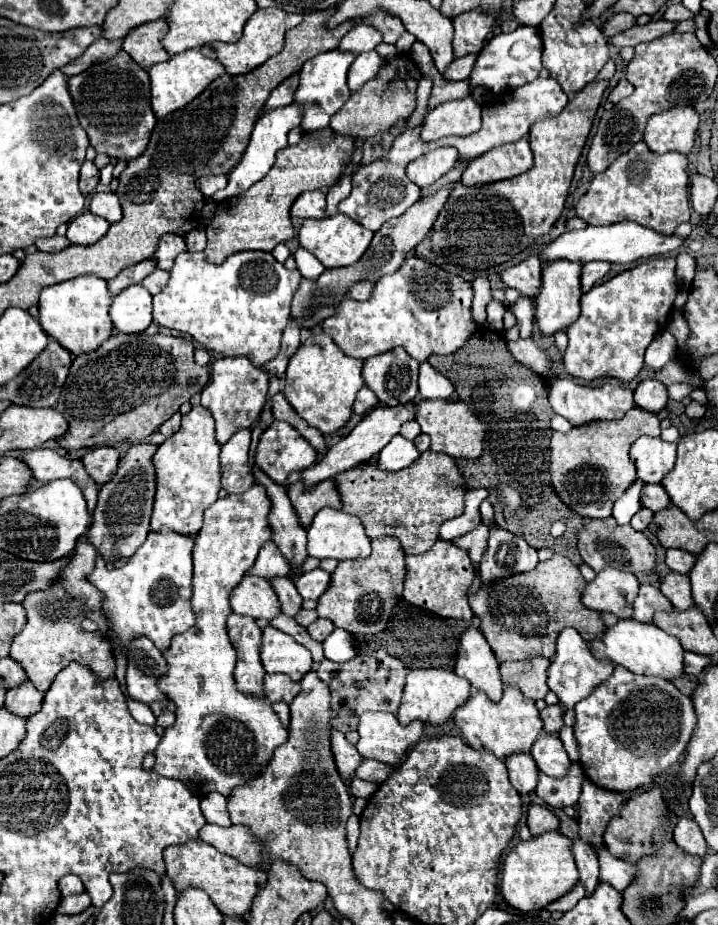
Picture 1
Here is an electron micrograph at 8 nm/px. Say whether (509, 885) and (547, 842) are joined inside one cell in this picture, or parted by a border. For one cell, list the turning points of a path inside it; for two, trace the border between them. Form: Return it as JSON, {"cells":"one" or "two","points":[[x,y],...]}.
{"cells":"one","points":[[537,875]]}

